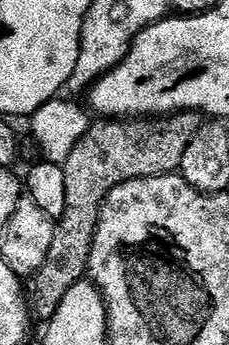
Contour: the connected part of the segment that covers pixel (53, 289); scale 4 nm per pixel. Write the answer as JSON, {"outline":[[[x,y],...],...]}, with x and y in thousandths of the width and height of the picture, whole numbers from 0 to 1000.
{"outline":[[[764,325],[747,336],[690,336],[681,342],[441,342],[393,357],[380,388],[310,435],[284,461],[279,493],[293,504],[293,609],[262,638],[245,641],[249,675],[240,701],[223,701],[223,728],[205,736],[205,759],[162,786],[162,870],[179,884],[157,884],[153,904],[183,916],[183,930],[210,933],[258,875],[275,875],[293,841],[310,829],[358,820],[389,783],[389,739],[406,710],[406,681],[424,646],[441,638],[441,603],[485,551],[524,533],[546,533],[590,516],[659,516],[664,510],[751,510],[786,490],[799,446],[817,446],[817,423],[878,374],[886,348],[852,325]]]}

